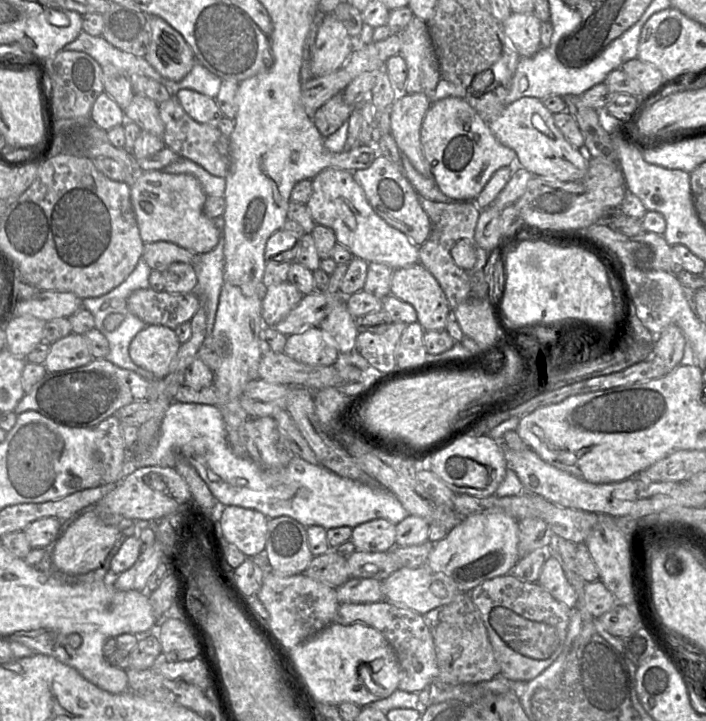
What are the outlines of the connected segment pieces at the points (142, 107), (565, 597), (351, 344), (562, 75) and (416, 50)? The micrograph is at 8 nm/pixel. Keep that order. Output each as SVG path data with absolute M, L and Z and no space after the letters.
M134 94L130 104L123 109L127 120L137 124L141 130L163 139L164 123L160 117L158 104L152 99Z
M548 556L542 567L538 583L568 608L576 609L577 593L567 580L562 563L556 557Z
M345 301L337 304L321 321L319 327L341 355L348 355L355 350L359 332L355 325L355 318L349 313Z
M617 38L613 40L607 48L591 63L584 67L580 68L571 68L564 66L557 58L556 51L553 53L553 48L555 45L552 43L548 47L541 47L533 56L531 57L521 57L517 68L512 79L508 94L505 97L505 105L508 105L522 97L535 97L540 100L543 100L550 96L565 96L565 95L582 95L587 90L592 88L594 85L598 83L604 82L605 78L608 74L621 67L623 64L623 53L624 53L624 45L621 41L621 38Z
M414 16L401 31L400 39L400 54L407 66L403 92L431 95L441 79L441 72L427 23Z

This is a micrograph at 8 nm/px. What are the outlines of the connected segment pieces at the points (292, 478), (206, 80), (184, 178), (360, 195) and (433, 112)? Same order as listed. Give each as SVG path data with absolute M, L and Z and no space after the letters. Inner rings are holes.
M173 402L165 413L154 445L142 455L132 455L126 450L124 478L138 468L175 468L177 462L187 462L195 468L218 501L220 509L226 506L239 506L257 510L268 519L289 516L305 527L321 526L326 530L342 526L355 528L373 519L385 519L397 525L410 515L388 490L378 485L369 485L339 476L322 465L311 464L299 456L294 456L283 468L268 468L257 464L248 456L237 455L228 444L223 415L219 407L214 405Z
M195 61L191 71L178 82L161 76L161 84L172 89L190 89L215 99L222 79L209 71L198 61Z
M144 171L130 187L130 199L144 243L168 241L195 254L207 253L217 245L219 230L203 212L207 196L193 175Z
M326 168L312 179L312 191L306 206L316 224L333 230L336 241L345 246L353 257L390 266L392 269L403 268L419 262L419 246L398 229L387 224L378 216L368 203L361 186L355 181L352 172L339 168Z
M463 98L432 101L422 121L420 141L435 184L455 201L474 201L499 168L522 167L515 151L497 140L488 123Z

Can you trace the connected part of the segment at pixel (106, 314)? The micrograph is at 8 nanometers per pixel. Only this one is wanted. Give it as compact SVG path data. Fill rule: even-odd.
M140 258L134 270L120 285L99 297L82 299L82 308L88 310L93 315L95 328L100 331L109 342L110 351L106 359L120 368L135 372L148 381L156 378L151 372L137 366L129 355L131 341L137 333L143 330L147 325L137 316L129 312L126 301L133 291L150 288L149 276L151 271L152 269L147 265L145 260Z

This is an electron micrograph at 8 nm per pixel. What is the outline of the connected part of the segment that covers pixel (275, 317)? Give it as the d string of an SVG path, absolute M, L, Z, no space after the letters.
M289 281L273 284L265 289L261 316L265 327L273 327L297 306L303 295Z

